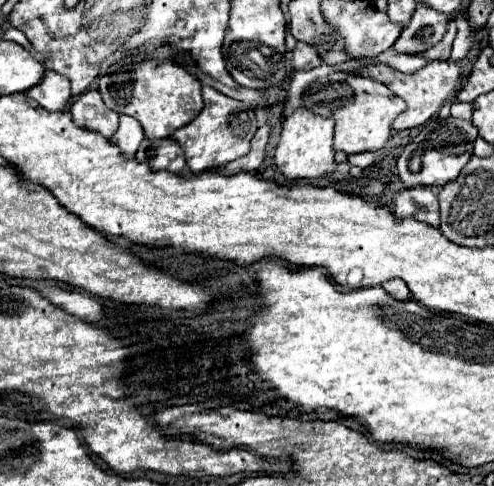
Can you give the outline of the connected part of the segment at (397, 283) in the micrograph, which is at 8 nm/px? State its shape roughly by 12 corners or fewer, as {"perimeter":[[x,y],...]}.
{"perimeter":[[401,279],[381,285],[391,297],[405,301],[409,289]]}

